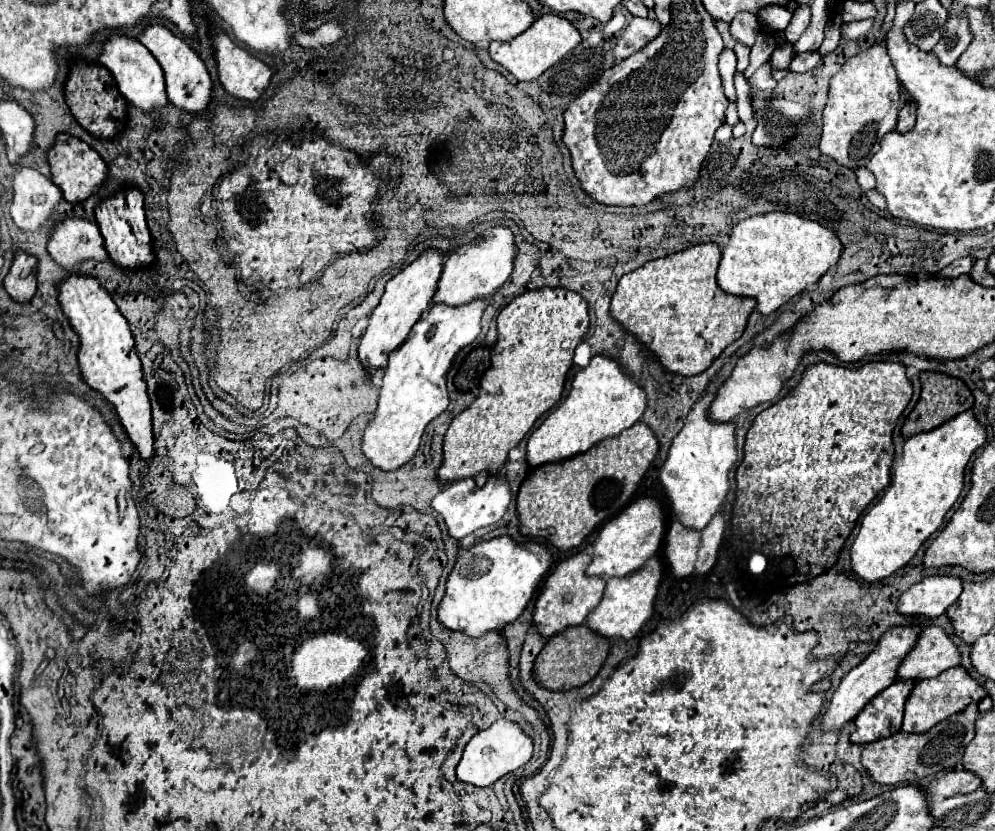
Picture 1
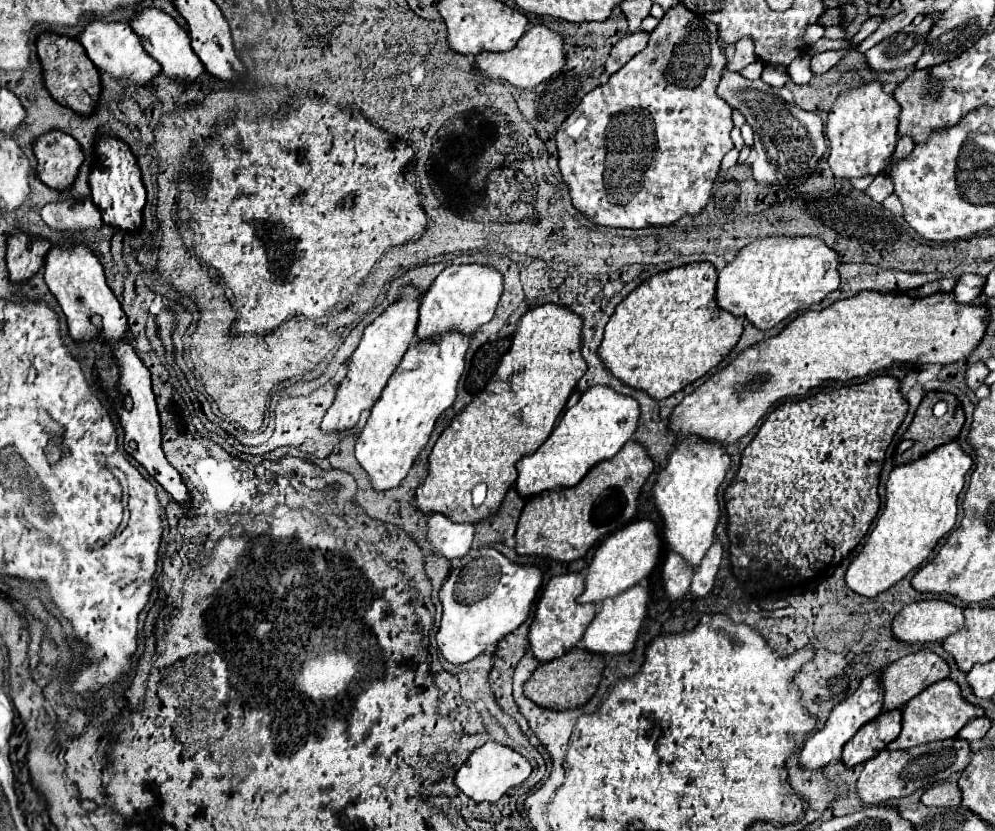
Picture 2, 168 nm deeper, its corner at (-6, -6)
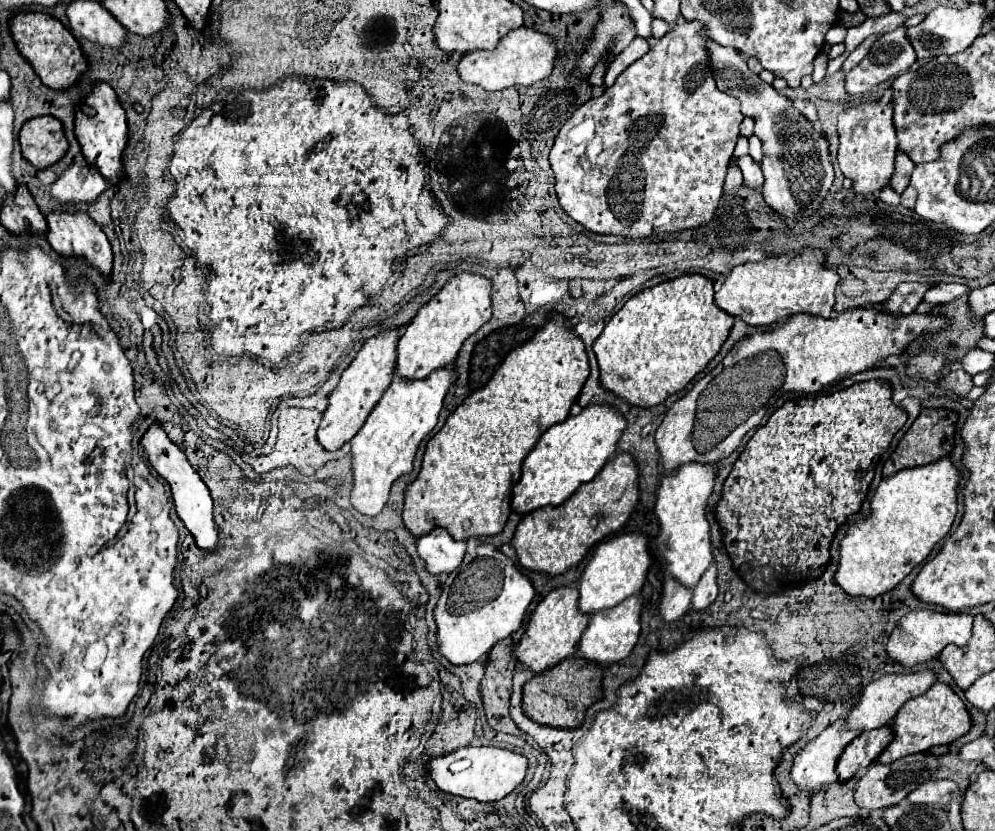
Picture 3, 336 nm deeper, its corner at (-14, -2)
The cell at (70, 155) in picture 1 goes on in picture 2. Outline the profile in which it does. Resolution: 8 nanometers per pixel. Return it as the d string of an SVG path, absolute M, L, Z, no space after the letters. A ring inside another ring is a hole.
M54 129L36 137L32 145L36 157L36 177L52 189L68 189L84 159L80 145L66 133Z

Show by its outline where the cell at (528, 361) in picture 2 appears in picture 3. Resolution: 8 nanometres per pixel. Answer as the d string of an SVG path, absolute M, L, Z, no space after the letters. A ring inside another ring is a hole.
M552 311L534 337L510 351L506 361L502 361L502 365L494 371L494 377L482 389L470 393L470 397L466 397L466 401L446 419L444 427L428 441L422 469L416 481L406 489L402 513L404 525L416 537L430 533L432 527L448 529L454 539L496 535L504 529L512 511L512 487L520 479L522 461L548 427L562 423L570 415L570 407L578 399L590 375L584 343L570 331L566 323L568 319L562 313Z

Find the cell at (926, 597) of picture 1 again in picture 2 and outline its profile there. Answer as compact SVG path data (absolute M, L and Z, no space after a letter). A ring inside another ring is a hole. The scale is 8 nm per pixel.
M940 599L918 601L906 605L892 621L894 639L914 645L914 643L936 643L944 641L958 629L962 629L964 613Z

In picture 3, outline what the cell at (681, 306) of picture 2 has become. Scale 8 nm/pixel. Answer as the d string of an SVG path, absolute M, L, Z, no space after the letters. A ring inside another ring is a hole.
M686 273L672 281L644 289L624 303L594 343L594 353L600 363L600 383L616 395L628 399L632 405L658 405L672 393L682 391L698 373L706 369L728 339L732 325L734 317L714 303L714 281L700 273Z

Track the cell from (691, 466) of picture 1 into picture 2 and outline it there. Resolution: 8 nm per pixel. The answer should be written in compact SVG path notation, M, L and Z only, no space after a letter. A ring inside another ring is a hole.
M686 437L680 441L670 457L668 465L660 471L654 483L654 501L660 517L664 521L664 541L668 549L680 555L692 569L696 569L714 543L714 529L720 517L720 507L716 491L724 481L724 475L730 467L730 457L724 445L702 441L698 437Z

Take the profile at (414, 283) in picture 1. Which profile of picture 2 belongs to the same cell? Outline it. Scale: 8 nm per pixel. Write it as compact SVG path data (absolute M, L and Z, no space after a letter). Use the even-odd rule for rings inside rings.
M402 287L402 297L398 299L398 303L390 305L380 317L376 317L370 323L370 327L364 329L364 335L348 363L348 373L338 385L334 403L330 405L330 409L326 411L320 423L322 433L340 433L340 431L354 429L360 419L360 413L366 409L372 409L374 401L380 397L382 389L386 387L386 381L402 361L402 355L406 353L408 345L414 341L420 297L422 295L418 293L418 289Z

